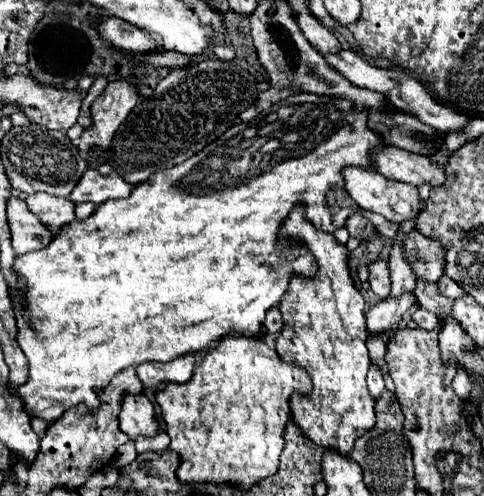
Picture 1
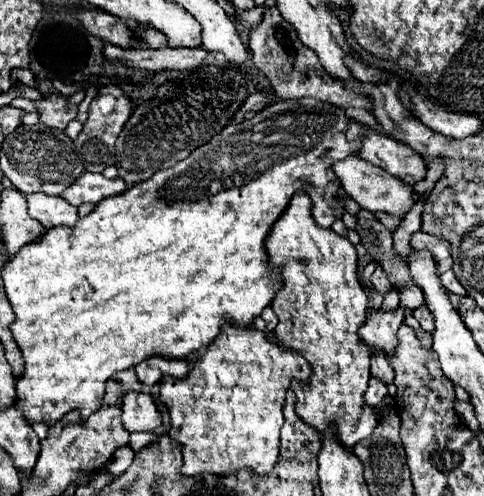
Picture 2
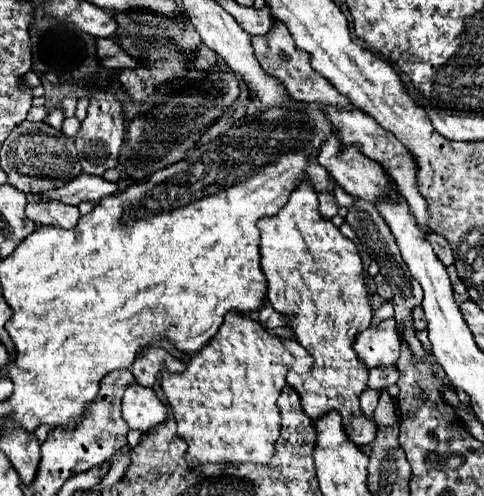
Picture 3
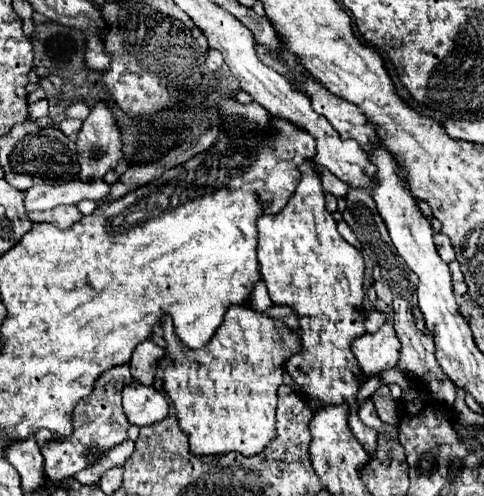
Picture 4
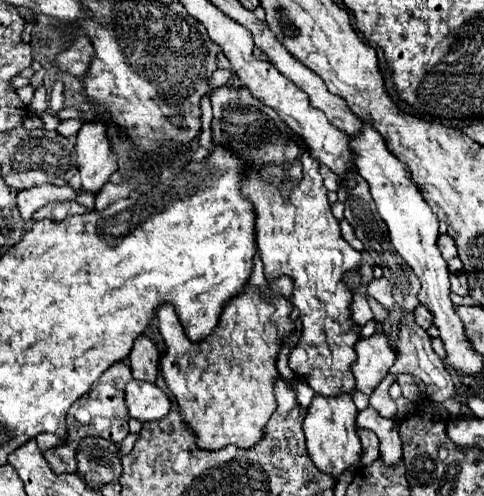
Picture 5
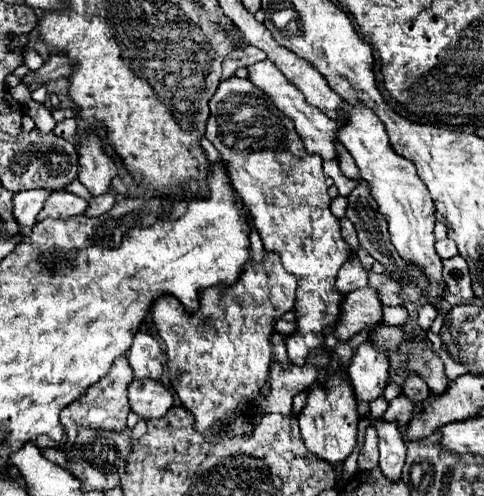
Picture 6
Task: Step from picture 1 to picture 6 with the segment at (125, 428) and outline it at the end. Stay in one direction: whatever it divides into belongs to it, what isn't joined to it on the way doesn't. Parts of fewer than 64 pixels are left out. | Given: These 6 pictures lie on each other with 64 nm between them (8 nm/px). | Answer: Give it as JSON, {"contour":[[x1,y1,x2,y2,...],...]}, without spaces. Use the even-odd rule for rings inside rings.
{"contour":[[134,380,128,392,132,410,146,420,162,418,174,404,172,392,160,380]]}

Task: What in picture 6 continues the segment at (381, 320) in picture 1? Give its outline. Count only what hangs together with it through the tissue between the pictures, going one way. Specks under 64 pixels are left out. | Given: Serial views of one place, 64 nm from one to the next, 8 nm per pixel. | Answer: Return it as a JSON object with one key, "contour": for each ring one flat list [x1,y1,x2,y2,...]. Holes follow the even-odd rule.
{"contour":[[364,342,354,352,348,366,348,376,358,402,372,402,382,396,388,380,388,358,380,354,370,342]]}

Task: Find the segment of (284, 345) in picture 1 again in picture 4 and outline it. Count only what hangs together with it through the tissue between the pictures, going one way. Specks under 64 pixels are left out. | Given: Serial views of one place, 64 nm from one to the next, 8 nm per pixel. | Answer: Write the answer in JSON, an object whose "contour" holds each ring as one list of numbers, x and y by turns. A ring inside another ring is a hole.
{"contour":[[306,160,302,166,302,182,286,208,276,214,264,212,258,218,258,262,272,302,294,308,300,320,302,352,288,360,288,372,310,398,310,408,318,408,320,402,350,404,350,428,372,458,378,434,358,420,356,394,360,388,360,368,352,356,352,342,366,332,364,318,356,310,364,304,364,260,338,234,336,220,326,210,322,180,312,160]]}

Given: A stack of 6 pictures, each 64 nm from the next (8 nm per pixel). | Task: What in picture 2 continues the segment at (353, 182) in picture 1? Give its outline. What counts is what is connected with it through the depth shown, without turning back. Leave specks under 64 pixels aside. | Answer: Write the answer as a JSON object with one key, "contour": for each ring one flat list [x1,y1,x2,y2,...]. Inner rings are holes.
{"contour":[[346,156,344,160,336,160,332,162,332,172,336,172,344,192,354,198,362,208,370,210,370,212,384,212,390,216,404,216,410,208,412,208,412,196,410,196,410,188,396,180,394,176,390,176,388,172,384,172,382,168,376,168,374,164,366,162,360,156]]}

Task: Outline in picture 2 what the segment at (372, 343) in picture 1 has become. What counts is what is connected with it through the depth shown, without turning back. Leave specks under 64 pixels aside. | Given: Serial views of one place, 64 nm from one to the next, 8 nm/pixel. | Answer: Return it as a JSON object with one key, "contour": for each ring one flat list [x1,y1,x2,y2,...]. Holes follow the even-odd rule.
{"contour":[[379,350,371,351,370,372,372,372,372,378,376,378,384,384,394,382,394,372,392,372,388,360,382,356,382,352]]}

